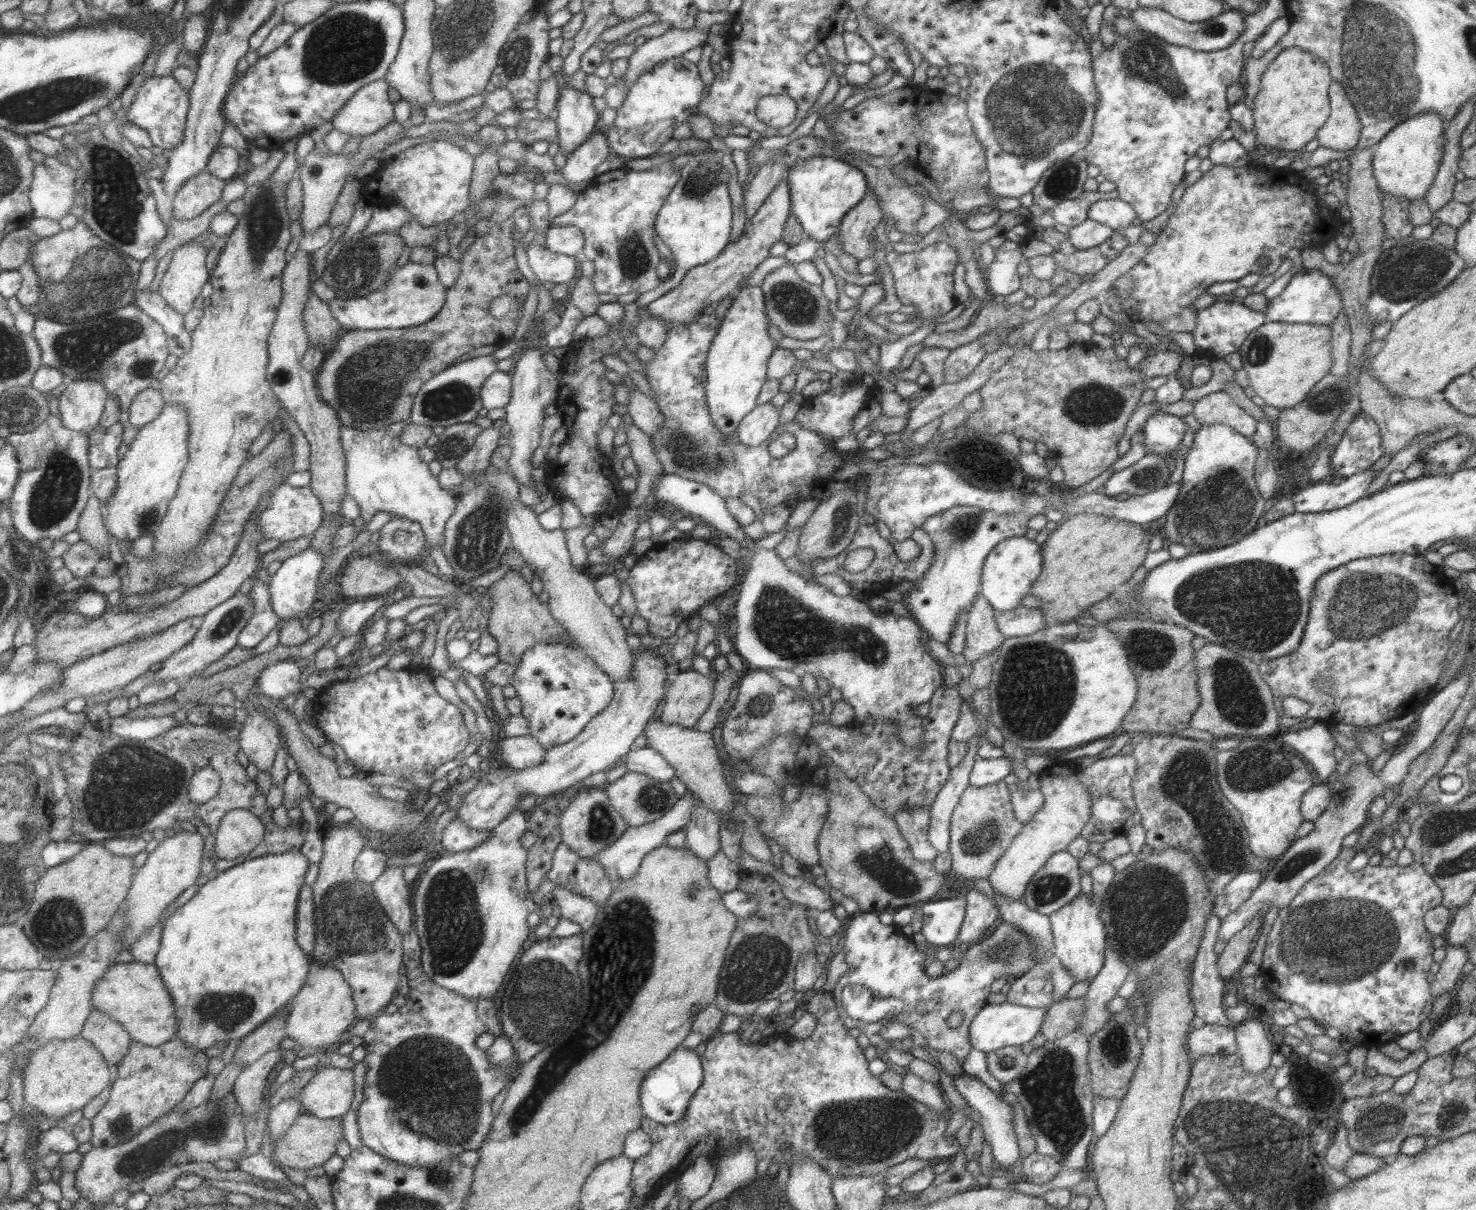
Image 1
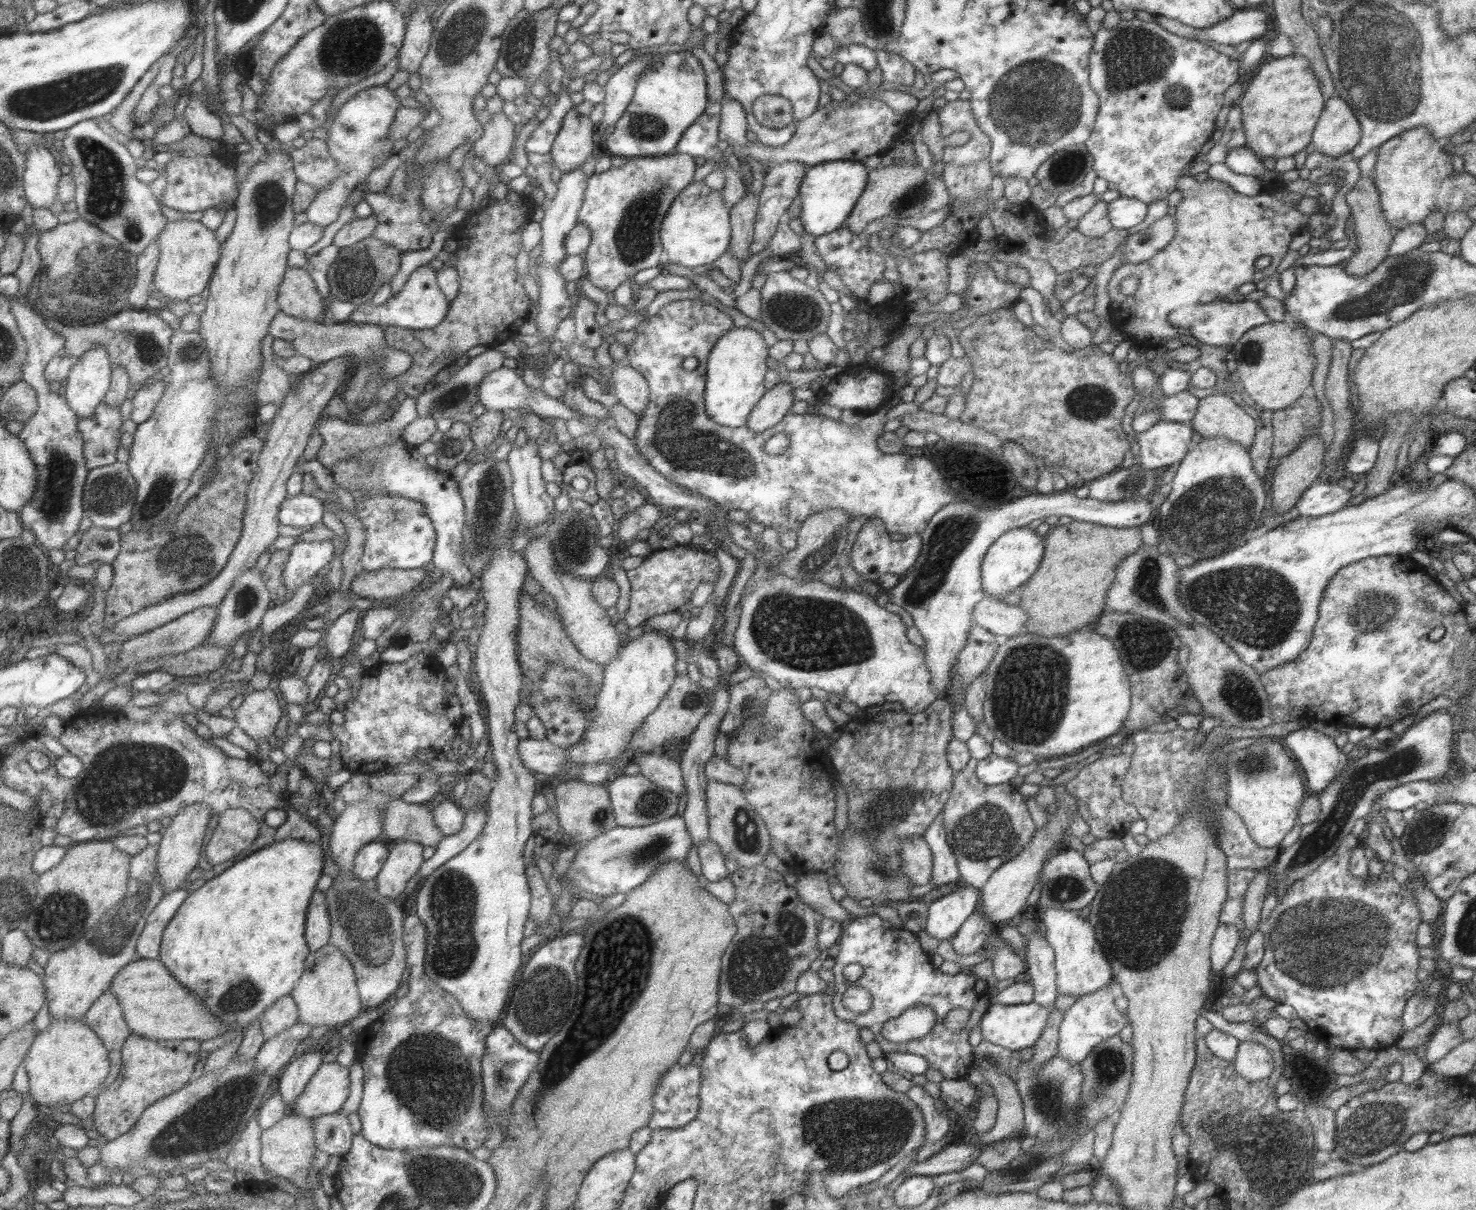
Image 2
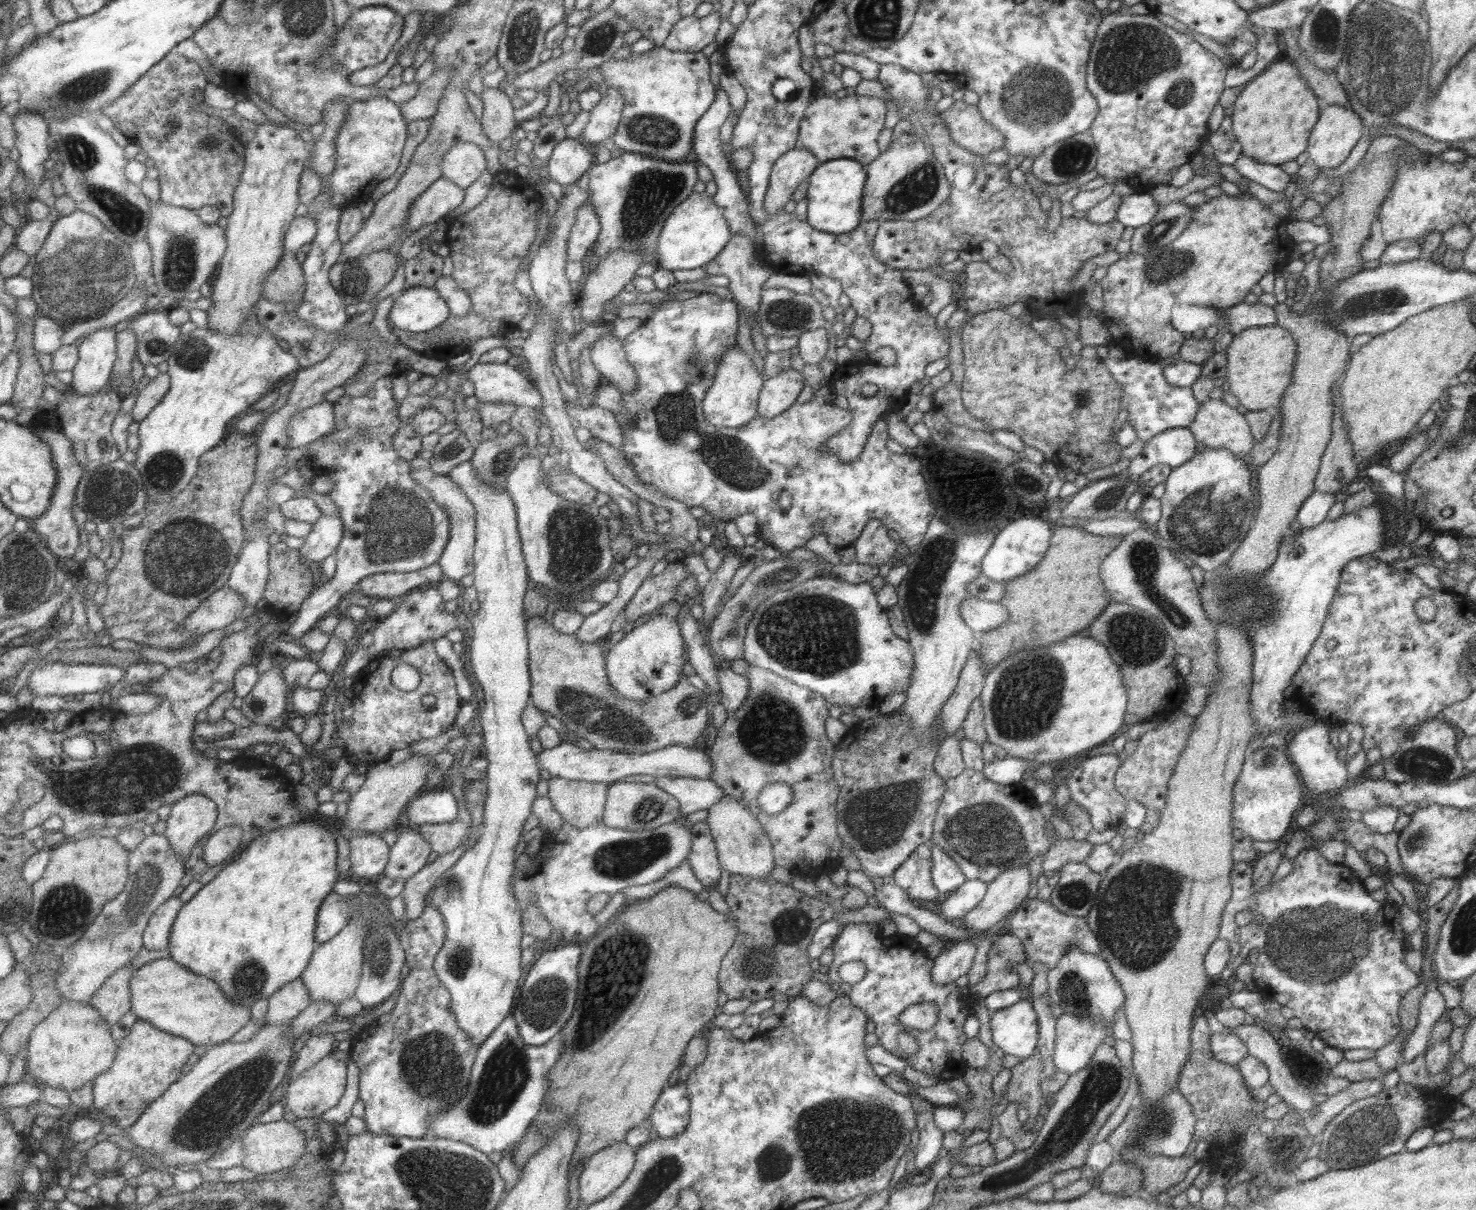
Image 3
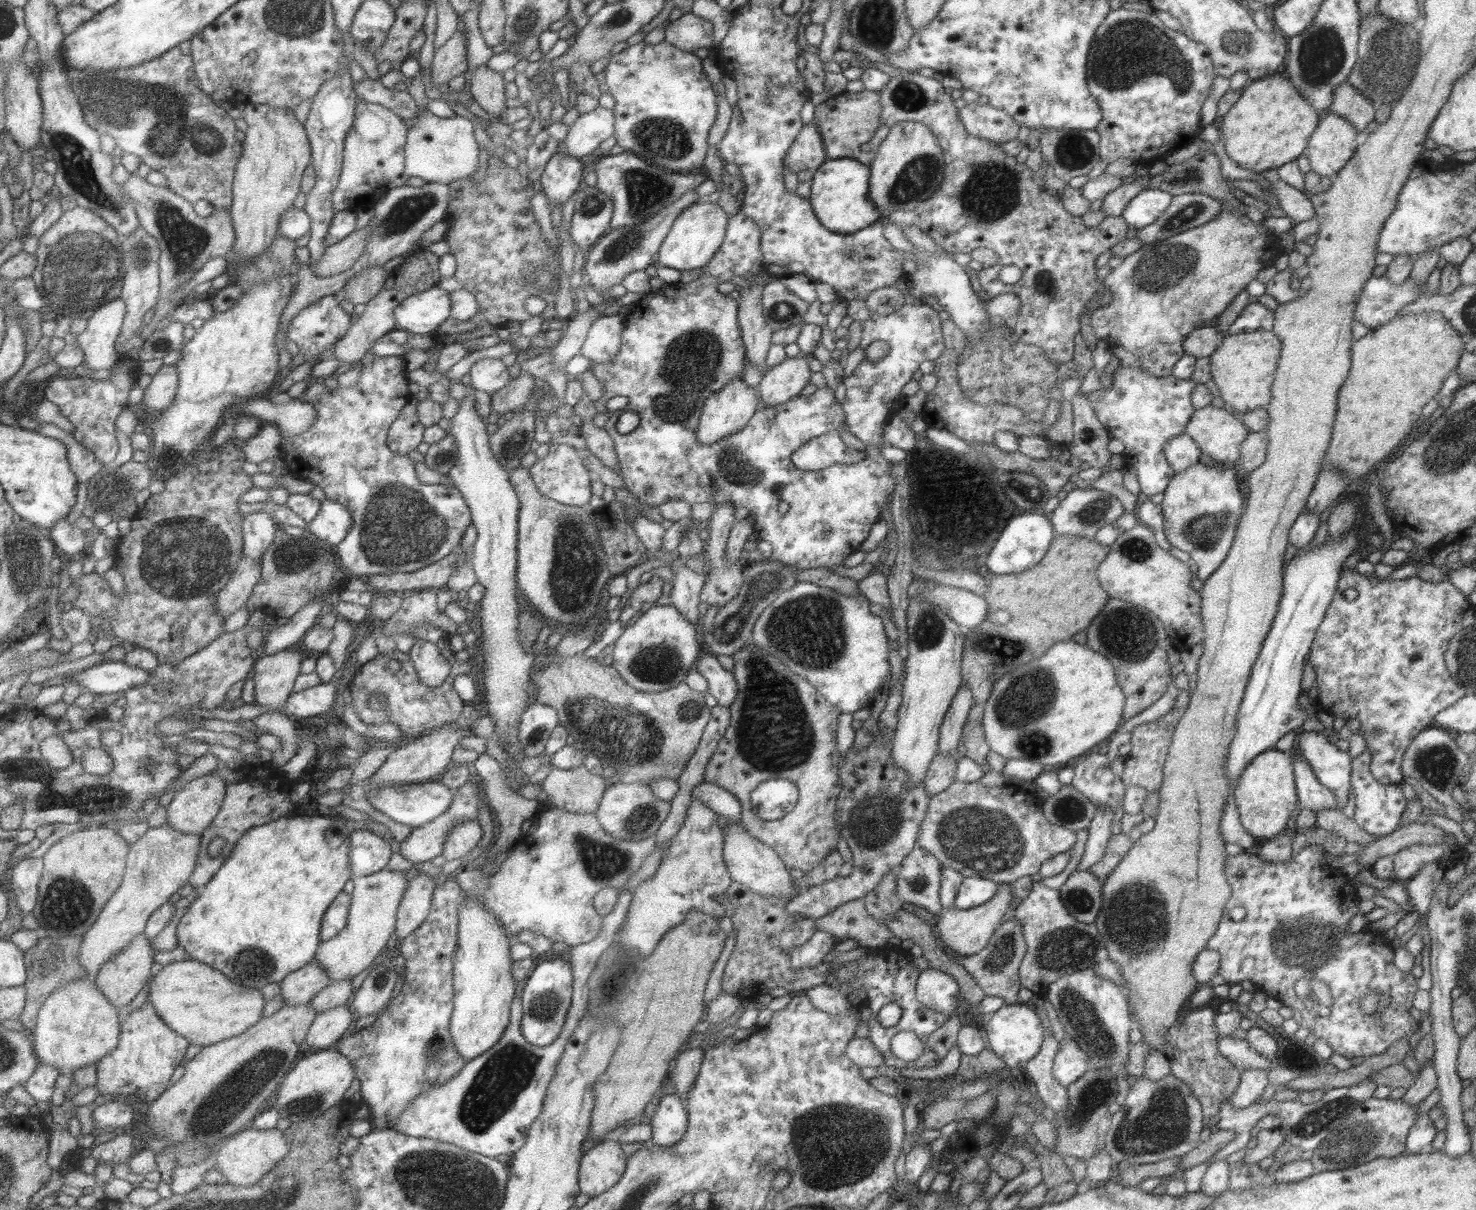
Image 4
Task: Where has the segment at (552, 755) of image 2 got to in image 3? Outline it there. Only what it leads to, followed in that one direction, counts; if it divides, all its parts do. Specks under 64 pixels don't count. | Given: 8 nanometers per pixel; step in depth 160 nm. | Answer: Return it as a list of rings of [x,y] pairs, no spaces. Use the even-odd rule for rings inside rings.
[[[562,740],[553,748],[543,747],[539,749],[536,755],[538,756],[539,768],[544,768],[550,777],[557,776],[564,779],[599,782],[608,785],[626,780],[626,777],[635,775],[649,775],[652,777],[665,775],[709,779],[712,771],[711,759],[707,756],[707,752],[704,749],[695,749],[678,744],[666,746],[653,752],[646,752],[645,754],[635,754],[597,748],[585,751],[578,746],[573,746],[567,740]]]

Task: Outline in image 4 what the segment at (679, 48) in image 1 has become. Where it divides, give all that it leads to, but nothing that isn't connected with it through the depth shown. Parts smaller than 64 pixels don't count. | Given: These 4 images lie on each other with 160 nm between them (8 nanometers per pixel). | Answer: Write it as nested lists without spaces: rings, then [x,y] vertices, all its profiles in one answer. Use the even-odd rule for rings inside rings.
[[[597,106],[591,112],[580,114],[569,126],[560,148],[580,159],[593,152],[600,142],[614,134],[614,114],[611,109]]]

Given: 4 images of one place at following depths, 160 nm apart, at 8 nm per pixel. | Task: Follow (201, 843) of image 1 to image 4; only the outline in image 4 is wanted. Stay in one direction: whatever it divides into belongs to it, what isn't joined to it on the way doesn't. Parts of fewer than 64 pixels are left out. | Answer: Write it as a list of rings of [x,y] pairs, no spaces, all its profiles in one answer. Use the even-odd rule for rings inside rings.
[[[215,774],[186,782],[174,795],[168,809],[168,824],[179,832],[203,834],[227,798],[226,780]]]

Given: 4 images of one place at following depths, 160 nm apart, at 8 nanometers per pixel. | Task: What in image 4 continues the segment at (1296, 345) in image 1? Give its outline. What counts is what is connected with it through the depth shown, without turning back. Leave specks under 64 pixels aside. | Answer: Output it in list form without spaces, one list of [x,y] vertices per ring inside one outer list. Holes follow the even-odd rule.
[[[1271,331],[1240,332],[1225,335],[1221,344],[1208,356],[1210,358],[1211,380],[1223,403],[1231,406],[1234,413],[1241,414],[1257,408],[1266,408],[1269,394],[1280,357],[1281,341]]]

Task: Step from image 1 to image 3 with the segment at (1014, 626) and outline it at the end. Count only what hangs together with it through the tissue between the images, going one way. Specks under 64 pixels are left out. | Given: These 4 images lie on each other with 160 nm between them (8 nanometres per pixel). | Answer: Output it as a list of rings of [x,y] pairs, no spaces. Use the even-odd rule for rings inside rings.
[[[973,596],[963,600],[960,615],[976,635],[1001,626],[1009,618],[1007,609],[1001,603],[979,600]]]

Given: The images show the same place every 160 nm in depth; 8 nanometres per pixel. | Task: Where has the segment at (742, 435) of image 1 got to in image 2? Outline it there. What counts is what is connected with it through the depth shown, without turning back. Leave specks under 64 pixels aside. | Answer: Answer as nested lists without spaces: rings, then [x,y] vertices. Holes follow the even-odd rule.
[[[781,382],[765,390],[761,399],[753,406],[745,422],[749,431],[761,433],[779,423],[789,412],[794,401],[790,384]]]

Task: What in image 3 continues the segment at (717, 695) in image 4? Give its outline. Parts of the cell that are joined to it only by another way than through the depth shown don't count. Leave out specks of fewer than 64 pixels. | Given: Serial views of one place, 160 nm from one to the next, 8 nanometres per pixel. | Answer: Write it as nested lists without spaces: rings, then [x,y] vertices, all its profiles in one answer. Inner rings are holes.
[[[731,669],[715,670],[720,686],[720,700],[726,714],[735,712],[740,704],[747,698],[749,683],[745,675],[739,674]]]

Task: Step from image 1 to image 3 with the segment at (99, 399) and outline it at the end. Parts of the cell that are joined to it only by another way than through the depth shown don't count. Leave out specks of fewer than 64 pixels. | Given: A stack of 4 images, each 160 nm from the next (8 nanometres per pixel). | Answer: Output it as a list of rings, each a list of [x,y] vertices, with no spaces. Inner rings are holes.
[[[111,328],[87,335],[79,344],[80,359],[72,370],[70,385],[81,397],[96,396],[113,383],[112,374],[119,358],[118,332]]]

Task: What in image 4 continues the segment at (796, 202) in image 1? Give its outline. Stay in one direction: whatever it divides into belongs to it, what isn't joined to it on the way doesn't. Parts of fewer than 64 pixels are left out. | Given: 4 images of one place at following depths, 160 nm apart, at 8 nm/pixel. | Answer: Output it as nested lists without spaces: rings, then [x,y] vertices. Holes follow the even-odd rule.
[[[849,158],[825,159],[812,176],[811,195],[808,198],[817,220],[833,233],[847,234],[865,228],[881,218],[877,207],[868,199],[867,165]]]

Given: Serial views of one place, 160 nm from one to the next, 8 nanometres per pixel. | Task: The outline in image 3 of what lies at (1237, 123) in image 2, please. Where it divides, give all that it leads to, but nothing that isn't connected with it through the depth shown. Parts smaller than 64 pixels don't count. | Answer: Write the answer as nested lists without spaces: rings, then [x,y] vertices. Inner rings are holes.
[[[1224,115],[1219,127],[1210,132],[1206,142],[1212,148],[1212,158],[1219,164],[1232,165],[1234,160],[1242,154],[1239,141],[1233,134],[1232,118]]]

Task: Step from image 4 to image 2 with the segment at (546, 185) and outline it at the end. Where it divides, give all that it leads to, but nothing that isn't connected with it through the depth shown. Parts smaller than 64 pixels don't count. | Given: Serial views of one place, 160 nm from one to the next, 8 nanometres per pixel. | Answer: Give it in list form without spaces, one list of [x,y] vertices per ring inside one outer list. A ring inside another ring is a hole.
[[[571,107],[563,116],[550,148],[553,166],[565,172],[581,165],[593,150],[591,135],[594,129],[595,125],[587,115],[581,115]]]

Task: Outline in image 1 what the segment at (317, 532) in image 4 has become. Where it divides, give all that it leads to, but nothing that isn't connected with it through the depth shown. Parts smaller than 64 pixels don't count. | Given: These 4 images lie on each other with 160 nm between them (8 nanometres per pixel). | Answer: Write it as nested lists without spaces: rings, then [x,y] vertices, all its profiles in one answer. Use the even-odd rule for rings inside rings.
[[[309,546],[303,552],[285,559],[282,567],[274,575],[268,577],[274,611],[281,619],[293,618],[299,612],[305,612],[315,604],[315,600],[318,600],[319,578],[322,577],[325,563],[324,556],[313,546]]]

